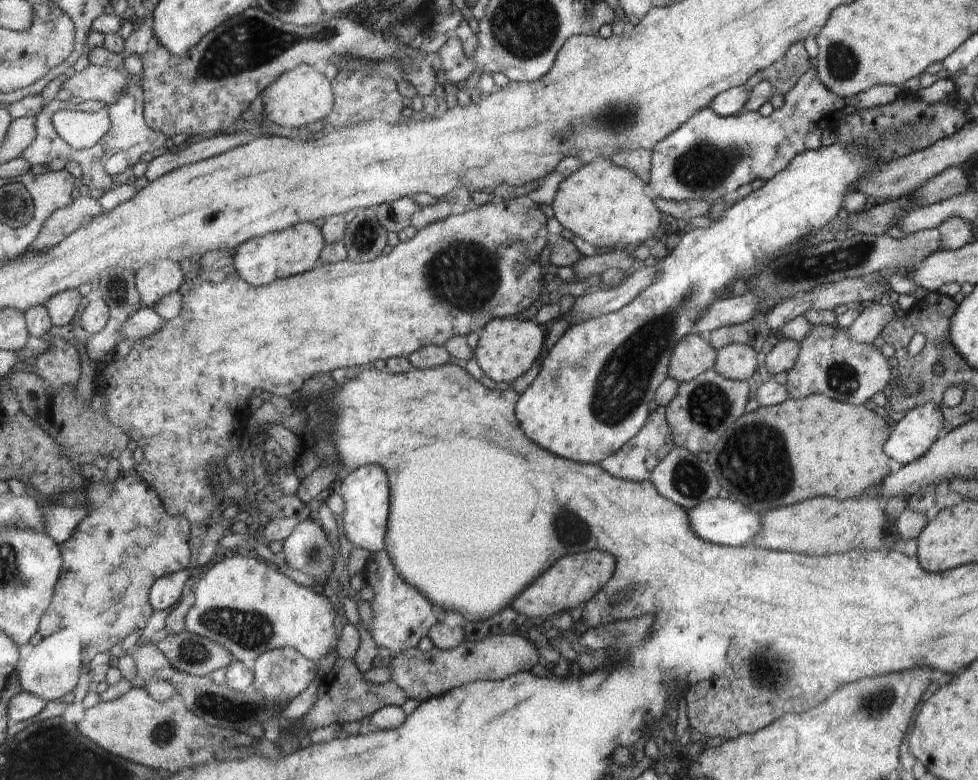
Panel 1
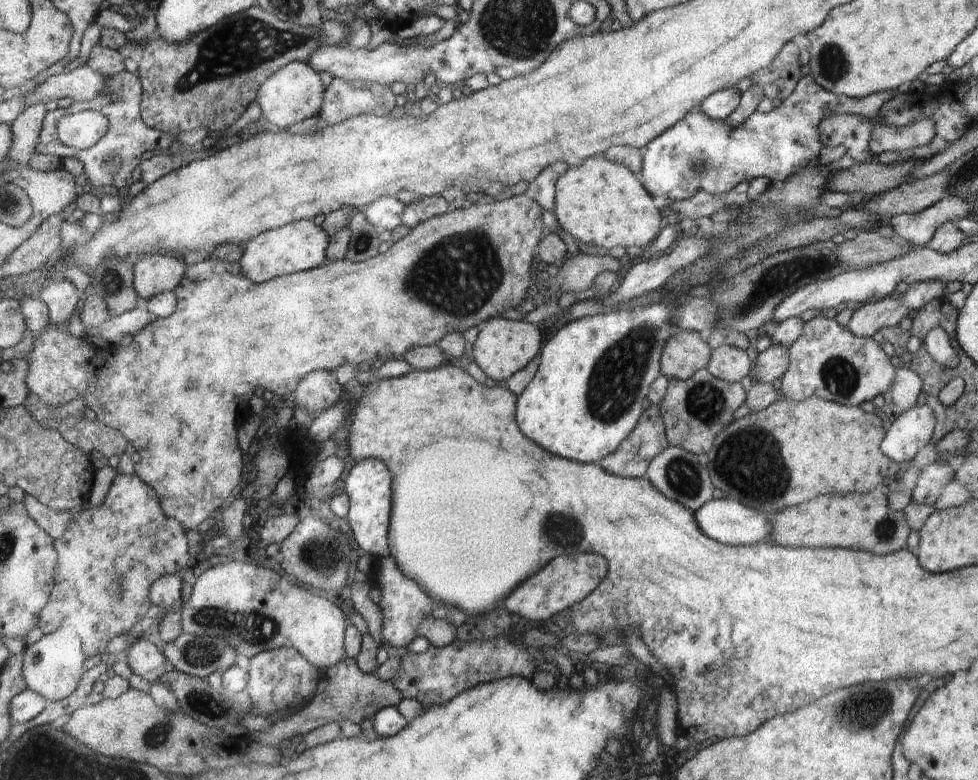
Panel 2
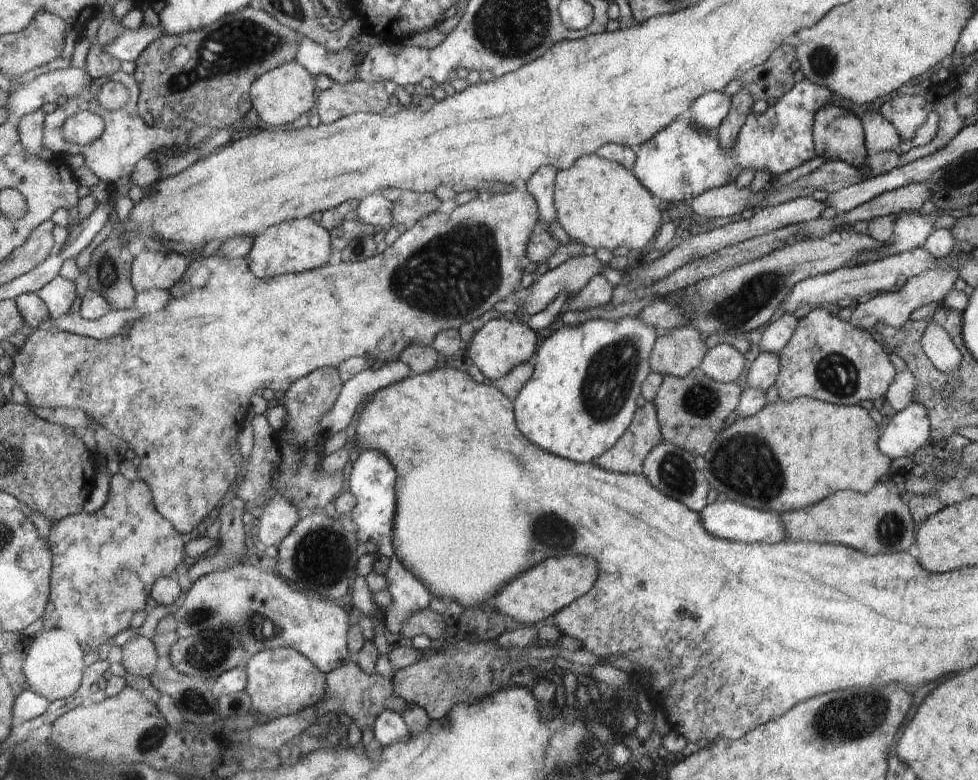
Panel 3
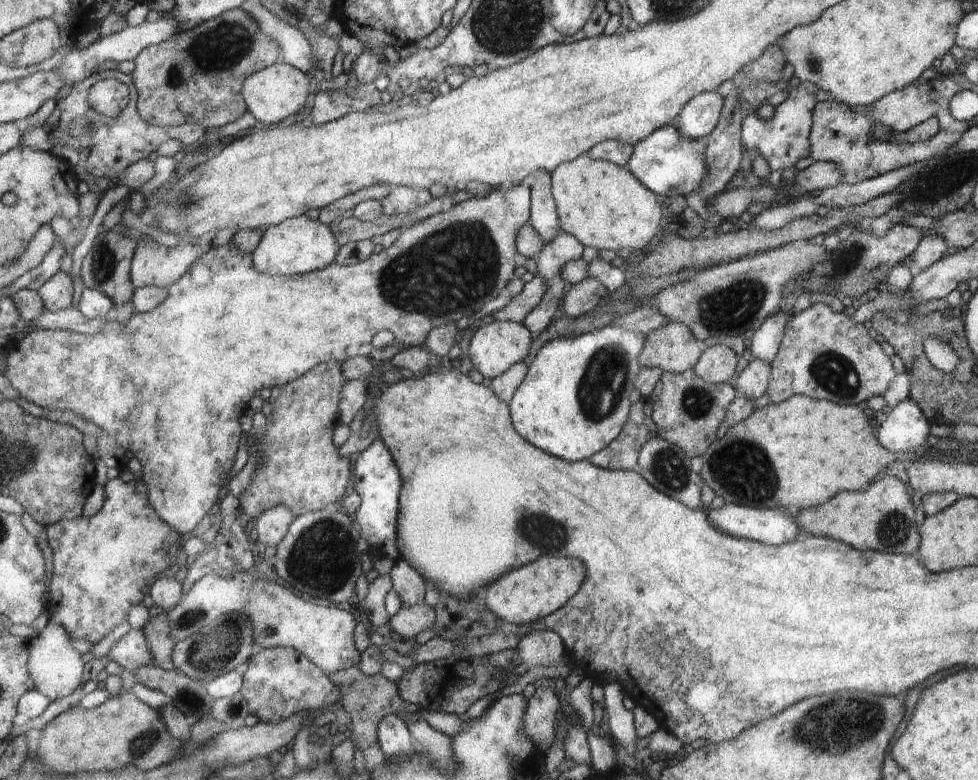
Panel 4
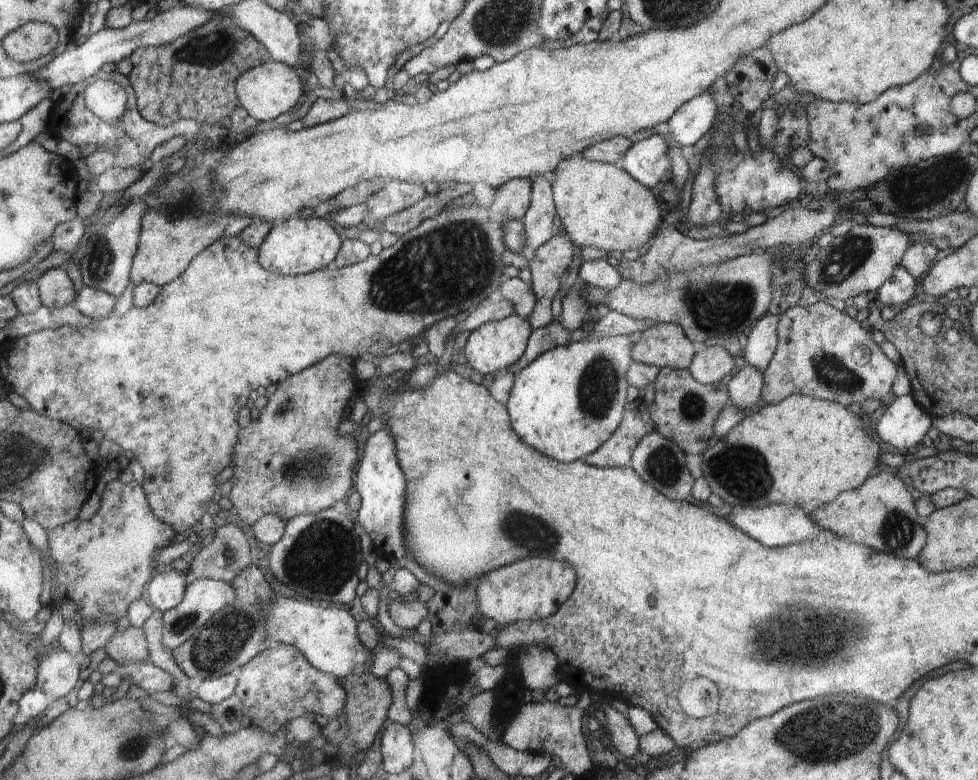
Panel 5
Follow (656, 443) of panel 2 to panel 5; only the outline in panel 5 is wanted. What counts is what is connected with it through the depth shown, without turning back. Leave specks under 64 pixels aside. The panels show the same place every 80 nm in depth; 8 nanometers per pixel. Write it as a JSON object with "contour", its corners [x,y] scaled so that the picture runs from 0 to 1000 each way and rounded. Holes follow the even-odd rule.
{"contour":[[[646,508],[632,549],[613,574],[599,585],[599,592],[605,597],[644,599],[646,581],[654,563],[669,551],[663,518],[656,510]]]}

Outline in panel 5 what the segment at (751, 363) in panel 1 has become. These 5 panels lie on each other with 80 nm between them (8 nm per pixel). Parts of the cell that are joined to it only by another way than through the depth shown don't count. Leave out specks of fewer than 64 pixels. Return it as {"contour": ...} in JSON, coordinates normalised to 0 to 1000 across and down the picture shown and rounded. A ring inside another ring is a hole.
{"contour":[[[718,444],[703,474],[721,494],[734,492],[740,482],[748,477],[751,465],[749,456],[739,444]]]}

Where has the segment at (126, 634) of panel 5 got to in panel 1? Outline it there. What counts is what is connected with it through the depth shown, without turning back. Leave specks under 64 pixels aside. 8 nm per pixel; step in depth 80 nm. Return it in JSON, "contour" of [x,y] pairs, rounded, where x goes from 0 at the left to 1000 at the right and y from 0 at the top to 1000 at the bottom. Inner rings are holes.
{"contour":[[[154,823],[141,829],[137,840],[141,850],[142,867],[147,872],[164,868],[174,873],[181,862],[174,845]]]}

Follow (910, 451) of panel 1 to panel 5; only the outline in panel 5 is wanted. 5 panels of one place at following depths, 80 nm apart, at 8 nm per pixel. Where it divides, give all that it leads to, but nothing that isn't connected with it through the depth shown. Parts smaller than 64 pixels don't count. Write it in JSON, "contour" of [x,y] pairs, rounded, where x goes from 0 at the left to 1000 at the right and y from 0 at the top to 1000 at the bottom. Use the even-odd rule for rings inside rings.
{"contour":[[[930,505],[908,518],[895,554],[910,577],[924,581],[924,574],[943,568],[951,546],[951,532]]]}

